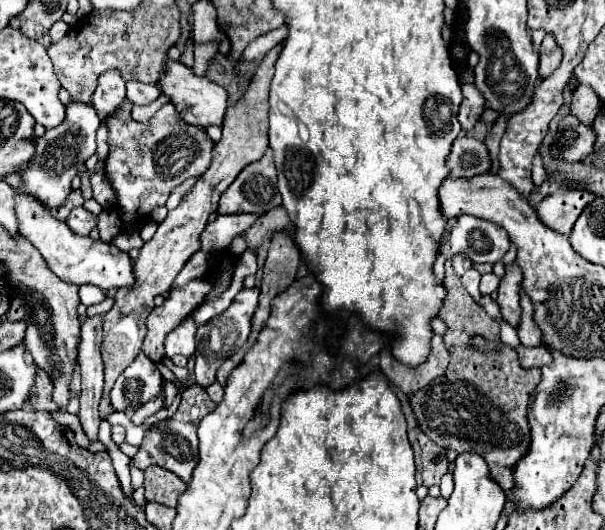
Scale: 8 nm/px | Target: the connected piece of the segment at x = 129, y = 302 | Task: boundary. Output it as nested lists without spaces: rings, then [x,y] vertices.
[[[281,45],[273,47],[261,67],[257,69],[249,89],[245,91],[243,99],[235,105],[229,107],[225,113],[223,121],[223,137],[219,143],[213,147],[213,159],[211,167],[199,177],[197,185],[193,191],[179,203],[177,209],[169,211],[165,221],[159,225],[157,233],[153,235],[151,241],[147,241],[141,247],[139,257],[135,259],[135,275],[139,275],[139,283],[135,283],[135,291],[117,291],[115,295],[115,305],[109,313],[103,315],[103,345],[101,345],[101,355],[105,363],[105,391],[103,391],[103,407],[99,407],[103,419],[107,413],[113,411],[109,403],[109,391],[115,383],[115,379],[133,363],[133,359],[141,351],[141,343],[145,339],[145,319],[153,311],[153,297],[167,293],[173,285],[173,279],[177,273],[183,269],[187,259],[199,251],[199,235],[203,227],[207,225],[207,219],[213,211],[217,211],[219,197],[223,191],[235,181],[237,173],[247,167],[253,161],[259,161],[267,147],[269,147],[269,85],[275,73],[275,61],[281,51]]]

